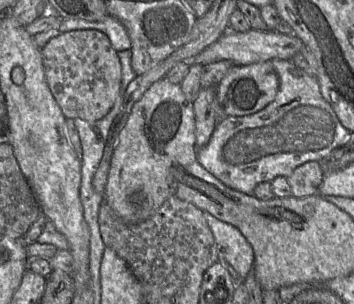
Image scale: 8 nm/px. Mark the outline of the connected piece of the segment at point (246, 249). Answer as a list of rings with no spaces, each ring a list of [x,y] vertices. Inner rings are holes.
[[[203,211],[203,215],[215,239],[218,262],[225,261],[232,265],[239,276],[238,283],[243,283],[254,263],[252,246],[235,226],[207,211]]]

